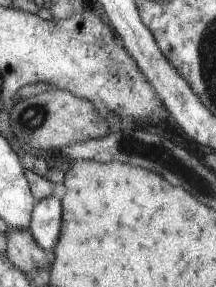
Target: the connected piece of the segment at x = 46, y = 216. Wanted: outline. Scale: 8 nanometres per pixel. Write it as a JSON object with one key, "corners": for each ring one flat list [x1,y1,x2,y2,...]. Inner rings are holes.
{"corners":[[55,195,46,196,36,201,30,215,28,231,33,240,50,256,60,231,61,201]]}

